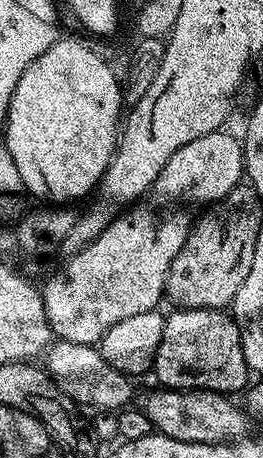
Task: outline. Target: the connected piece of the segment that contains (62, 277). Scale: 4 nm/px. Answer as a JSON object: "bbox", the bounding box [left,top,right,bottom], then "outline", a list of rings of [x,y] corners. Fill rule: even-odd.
{"bbox":[41,130,245,346],"outline":[[[222,130],[203,134],[203,138],[187,142],[187,146],[179,146],[179,150],[171,154],[167,166],[163,166],[159,178],[151,185],[143,202],[134,204],[116,216],[111,226],[99,234],[99,238],[91,241],[86,248],[72,253],[66,259],[69,261],[43,284],[41,297],[47,310],[47,322],[57,340],[97,346],[103,334],[107,334],[115,322],[123,322],[123,318],[132,318],[134,314],[147,314],[158,307],[157,303],[165,296],[171,262],[175,254],[183,250],[183,242],[187,242],[187,234],[195,217],[214,202],[224,200],[230,190],[242,183],[245,171],[243,144],[238,137],[236,140],[227,133]]]}

